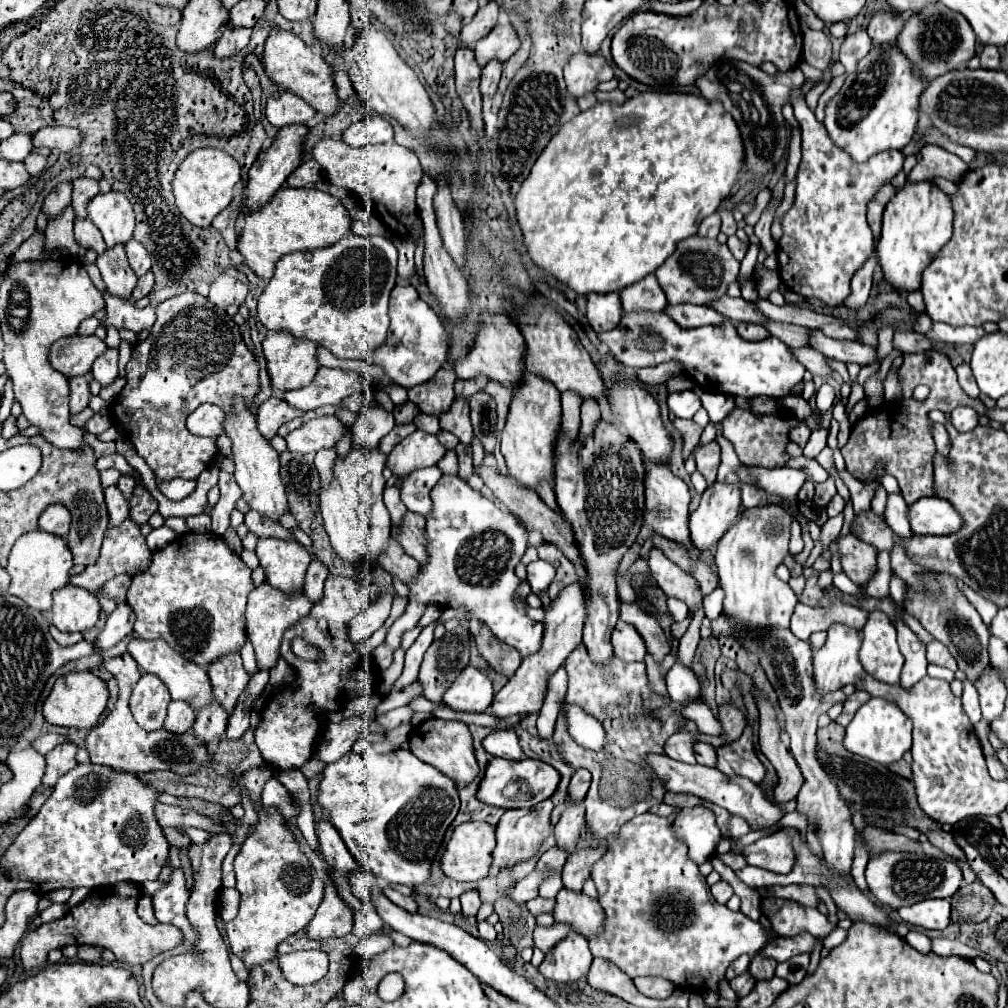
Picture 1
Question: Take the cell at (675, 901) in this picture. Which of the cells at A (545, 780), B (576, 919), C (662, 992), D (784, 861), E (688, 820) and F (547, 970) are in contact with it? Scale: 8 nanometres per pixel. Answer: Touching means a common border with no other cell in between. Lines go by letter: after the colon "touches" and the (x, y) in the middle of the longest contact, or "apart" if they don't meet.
A: apart
B: touches (603, 919)
C: touches (659, 976)
D: apart
E: touches (684, 843)
F: touches (589, 948)

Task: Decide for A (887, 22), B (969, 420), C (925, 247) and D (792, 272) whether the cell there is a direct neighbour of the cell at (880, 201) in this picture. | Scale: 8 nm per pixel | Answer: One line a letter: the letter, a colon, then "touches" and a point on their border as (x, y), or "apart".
A: apart
B: apart
C: touches (883, 213)
D: touches (866, 210)

